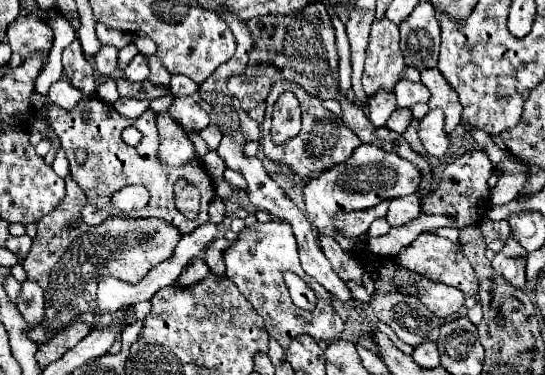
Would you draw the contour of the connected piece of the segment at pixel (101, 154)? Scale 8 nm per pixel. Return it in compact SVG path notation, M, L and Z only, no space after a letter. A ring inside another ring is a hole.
M93 98L89 102L77 104L73 110L63 110L55 104L45 104L45 118L51 124L51 128L55 130L57 138L61 140L63 150L67 152L69 166L71 166L71 178L81 186L81 190L89 198L87 206L83 206L83 212L81 212L83 222L87 222L89 226L101 224L105 216L131 216L131 218L157 216L157 218L163 218L171 224L175 224L181 230L181 234L189 234L197 226L201 226L203 222L209 220L207 206L209 206L209 202L213 200L213 194L215 194L213 180L209 180L209 174L203 168L197 168L197 166L187 164L187 166L181 166L181 168L173 168L173 166L161 164L161 160L157 158L159 134L157 134L157 116L155 116L153 110L145 110L135 122L129 122L111 104L105 104L99 98ZM83 112L89 114L89 120L83 120ZM127 126L137 126L137 130L143 134L143 140L137 146L127 146L123 142L121 132ZM75 150L83 150L87 154L83 164L79 164L75 160ZM177 178L187 178L189 182L193 182L201 190L201 212L195 220L187 220L185 214L181 214L175 208L173 186L177 184ZM129 184L143 184L149 190L151 200L143 210L123 212L123 210L113 208L109 204L111 194L129 186Z

